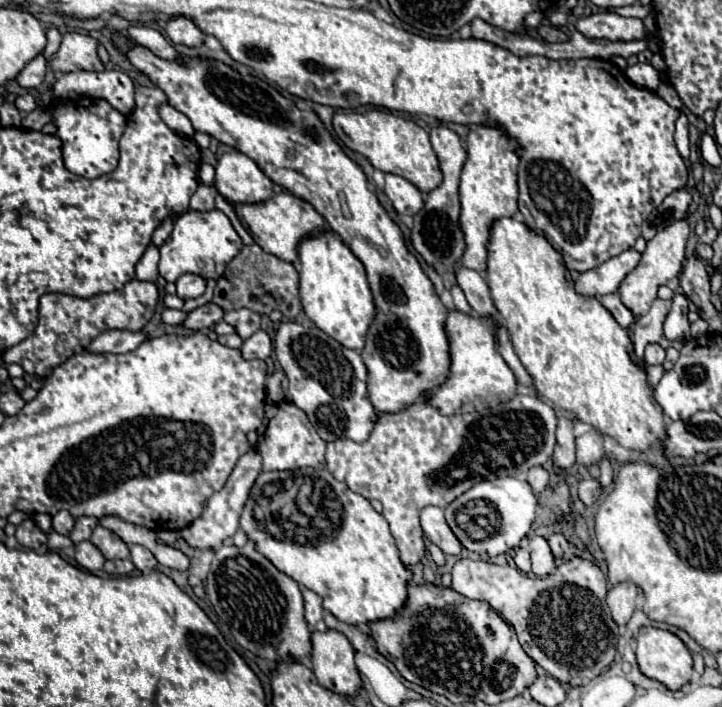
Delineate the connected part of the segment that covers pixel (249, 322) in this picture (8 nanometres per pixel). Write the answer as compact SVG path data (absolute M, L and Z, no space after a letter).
M246 309L228 311L224 315L224 321L228 325L232 325L242 339L248 339L252 333L256 333L260 329L260 315L254 311L246 311Z

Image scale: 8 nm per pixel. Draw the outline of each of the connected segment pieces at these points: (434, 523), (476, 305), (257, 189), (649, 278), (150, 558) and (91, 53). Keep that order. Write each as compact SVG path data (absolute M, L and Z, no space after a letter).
M424 507L420 511L420 525L424 529L424 535L438 545L444 553L448 555L460 555L462 545L456 539L456 535L452 533L452 529L448 527L446 519L444 519L444 511L440 507Z
M458 267L454 271L456 275L456 285L464 291L470 307L480 315L480 317L486 317L486 315L494 315L498 317L494 305L492 305L492 297L490 297L490 289L486 285L486 281L482 279L480 273L472 271L472 269L466 269L466 267Z
M240 151L224 153L216 165L216 191L230 203L264 203L272 191L272 181L258 165Z
M678 221L672 223L670 227L658 231L646 245L646 251L642 253L640 263L622 279L618 293L620 293L620 301L626 305L626 309L632 311L632 315L638 319L642 315L646 315L646 311L650 309L650 303L656 299L656 289L664 283L668 283L670 279L678 277L680 269L682 269L682 261L684 261L684 253L686 253L686 243L688 243L688 235L690 235L690 227L688 221Z
M132 545L130 547L130 557L132 557L132 561L134 561L134 565L138 567L138 569L154 569L156 567L156 557L152 555L152 551L148 551L146 547L142 547L142 545Z
M66 33L60 49L50 57L50 67L56 73L68 73L78 69L104 71L96 47L98 41L94 37L86 37L80 33Z

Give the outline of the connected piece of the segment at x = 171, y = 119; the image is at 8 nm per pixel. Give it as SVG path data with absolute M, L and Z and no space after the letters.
M162 105L162 107L160 107L160 115L162 115L164 123L166 123L170 129L174 129L178 135L192 137L192 123L190 123L190 119L188 119L184 113L176 111L172 105Z

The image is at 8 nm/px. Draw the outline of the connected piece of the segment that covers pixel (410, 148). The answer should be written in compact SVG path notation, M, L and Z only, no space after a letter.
M372 109L364 115L358 113L336 113L332 117L332 125L340 141L352 149L362 153L364 157L370 159L370 163L384 171L384 173L394 173L410 183L414 183L422 193L430 193L442 183L442 171L438 165L438 159L434 155L434 149L430 145L428 133L412 123L410 119L398 117L390 111L378 111Z

